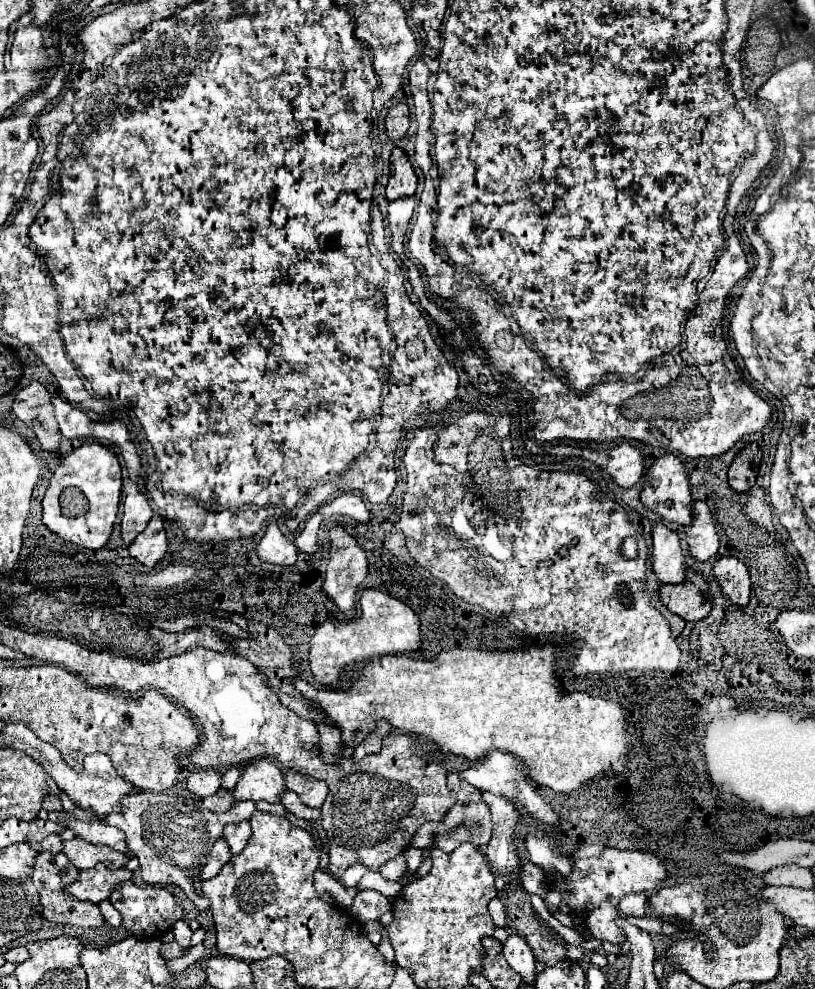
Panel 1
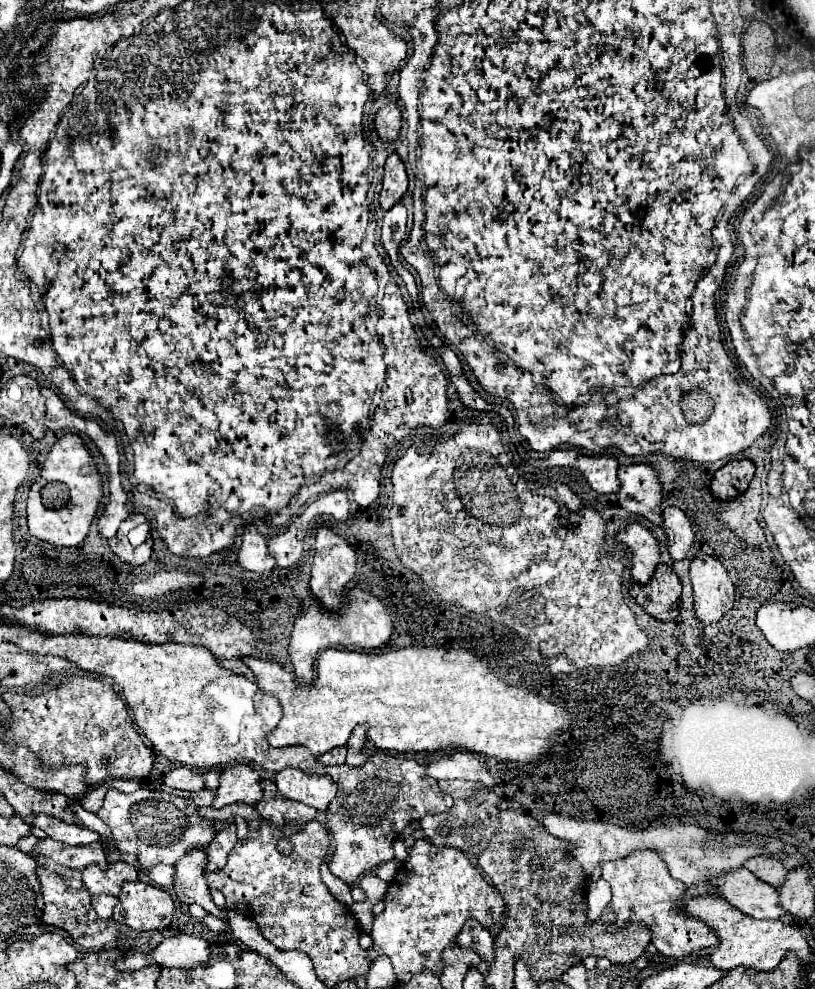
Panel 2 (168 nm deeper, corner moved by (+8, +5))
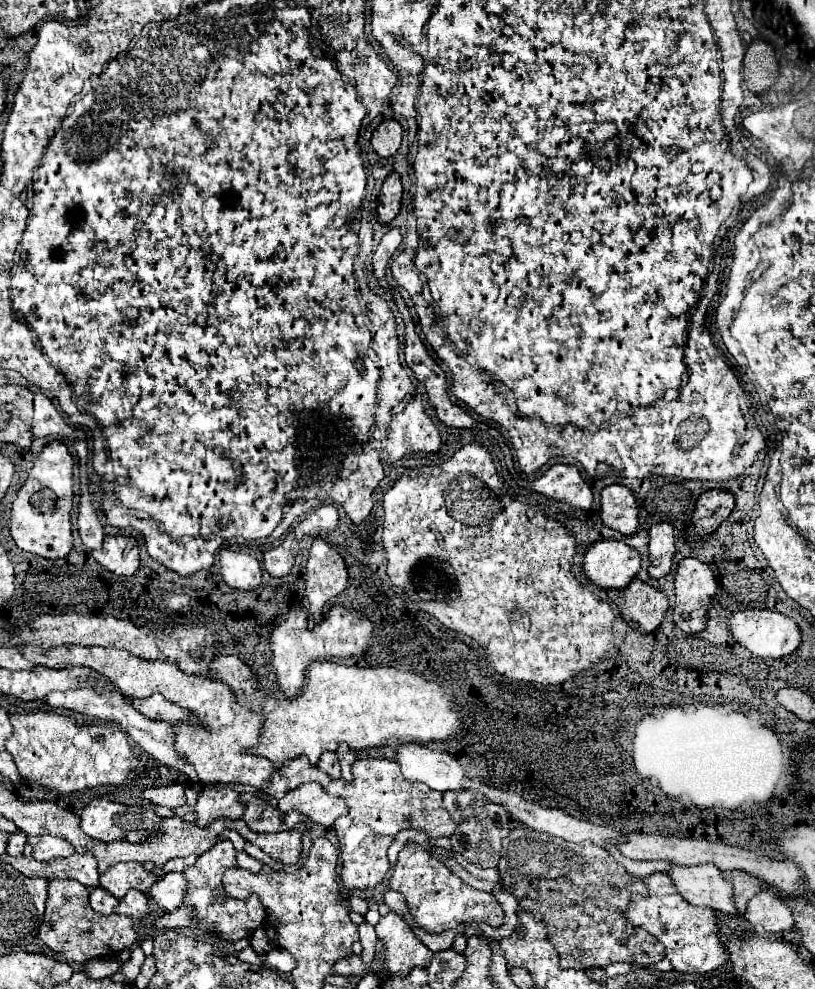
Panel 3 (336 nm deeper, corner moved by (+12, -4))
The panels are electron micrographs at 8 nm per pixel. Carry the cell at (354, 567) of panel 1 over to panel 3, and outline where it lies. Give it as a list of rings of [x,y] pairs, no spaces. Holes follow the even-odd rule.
[[[316,538],[306,566],[306,602],[310,612],[322,612],[322,606],[338,596],[346,584],[348,572],[342,556],[322,538]]]

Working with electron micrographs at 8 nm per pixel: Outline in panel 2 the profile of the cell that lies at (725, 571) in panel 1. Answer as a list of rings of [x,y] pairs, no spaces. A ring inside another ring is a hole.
[[[698,553],[690,563],[696,615],[704,623],[716,623],[734,607],[734,585],[726,567],[710,555]]]

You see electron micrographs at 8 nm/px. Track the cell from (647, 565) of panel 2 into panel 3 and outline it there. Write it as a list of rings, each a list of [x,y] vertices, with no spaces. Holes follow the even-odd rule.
[[[602,540],[586,548],[582,570],[598,588],[624,588],[638,574],[640,554],[624,542]]]

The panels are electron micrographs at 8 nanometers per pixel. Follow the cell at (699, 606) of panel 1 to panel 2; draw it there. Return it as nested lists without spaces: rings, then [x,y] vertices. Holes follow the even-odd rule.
[[[658,565],[654,577],[646,585],[632,583],[630,595],[636,599],[638,605],[642,605],[652,617],[660,621],[672,621],[678,617],[678,611],[674,613],[674,603],[680,607],[680,593],[682,583],[678,575],[668,565]]]

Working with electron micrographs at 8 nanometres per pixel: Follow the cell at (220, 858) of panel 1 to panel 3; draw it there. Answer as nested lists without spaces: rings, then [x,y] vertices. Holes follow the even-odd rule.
[[[168,872],[164,878],[160,878],[158,882],[154,882],[150,886],[146,896],[152,902],[156,902],[162,910],[174,912],[184,898],[184,890],[186,890],[184,874],[182,872]]]

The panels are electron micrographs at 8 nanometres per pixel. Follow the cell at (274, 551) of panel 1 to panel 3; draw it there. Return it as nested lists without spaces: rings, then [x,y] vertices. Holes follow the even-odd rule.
[[[220,550],[220,574],[222,580],[236,590],[254,590],[262,582],[260,564],[256,558],[244,552],[234,550]]]

